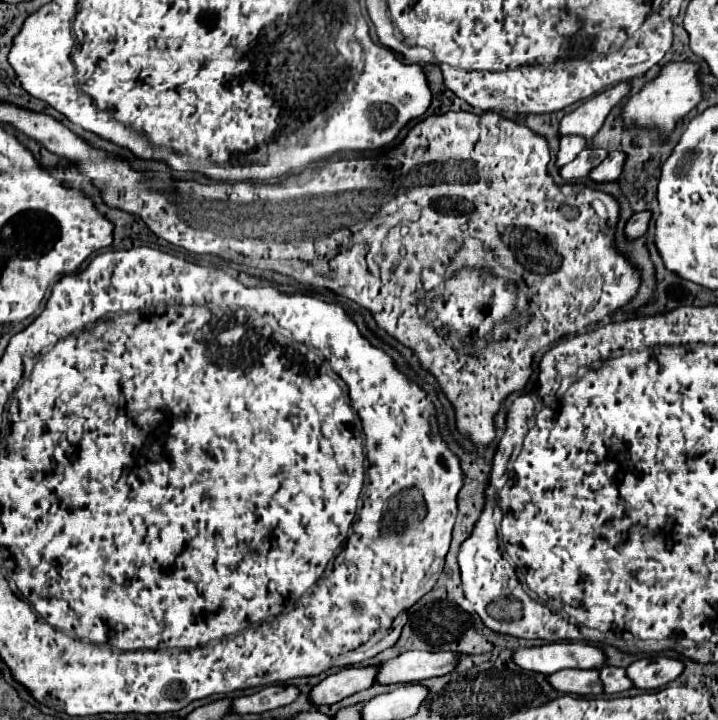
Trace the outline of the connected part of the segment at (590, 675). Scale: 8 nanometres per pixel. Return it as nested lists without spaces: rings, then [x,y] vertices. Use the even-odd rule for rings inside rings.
[[[563,669],[547,677],[559,693],[571,695],[603,695],[597,669]]]

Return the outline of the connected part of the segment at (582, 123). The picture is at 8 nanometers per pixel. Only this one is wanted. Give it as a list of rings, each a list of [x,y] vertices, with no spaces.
[[[623,81],[617,83],[615,87],[593,95],[591,99],[583,101],[577,109],[567,113],[563,121],[559,123],[559,133],[561,135],[581,135],[585,139],[593,137],[599,133],[605,117],[611,113],[611,109],[631,91],[631,83]]]

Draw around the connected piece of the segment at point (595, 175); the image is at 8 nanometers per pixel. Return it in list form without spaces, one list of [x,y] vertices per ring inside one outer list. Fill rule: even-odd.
[[[611,151],[607,159],[589,173],[589,177],[593,181],[617,181],[621,177],[621,165],[625,165],[625,153]]]

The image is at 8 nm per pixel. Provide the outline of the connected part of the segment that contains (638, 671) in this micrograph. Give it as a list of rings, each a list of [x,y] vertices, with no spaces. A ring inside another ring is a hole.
[[[657,657],[657,659],[639,659],[627,667],[629,679],[639,689],[659,689],[667,683],[675,681],[683,673],[683,661],[673,657]]]

